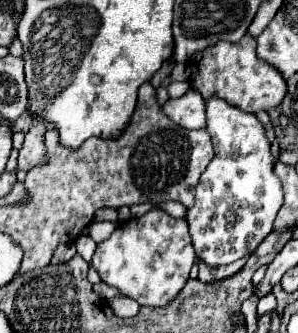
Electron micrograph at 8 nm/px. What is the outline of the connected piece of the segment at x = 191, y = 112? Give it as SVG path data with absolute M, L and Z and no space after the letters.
M187 91L177 99L167 99L163 105L163 113L177 125L187 129L201 129L205 127L205 99L197 91Z

